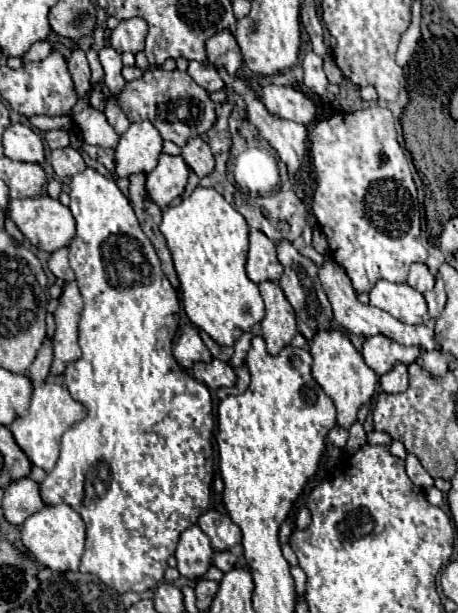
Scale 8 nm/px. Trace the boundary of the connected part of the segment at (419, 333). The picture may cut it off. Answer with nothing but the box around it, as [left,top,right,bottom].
[318,256,440,352]

